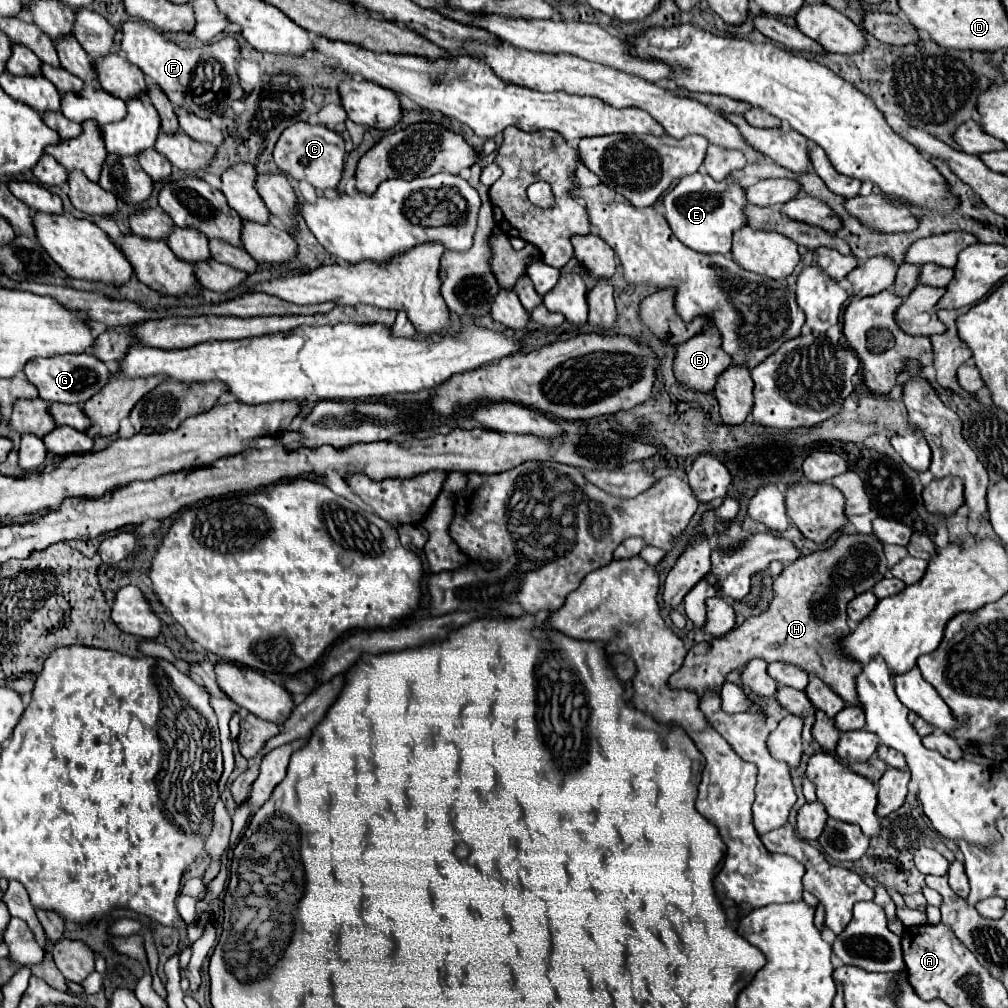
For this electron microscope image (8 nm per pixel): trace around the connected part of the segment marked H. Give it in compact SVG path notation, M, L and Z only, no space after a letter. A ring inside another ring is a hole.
M847 534L847 536L839 536L835 546L827 548L827 550L819 550L813 552L809 556L799 558L797 562L789 564L779 578L773 584L773 590L777 592L769 610L763 616L757 618L747 618L739 628L731 630L729 634L713 640L713 642L699 642L695 644L687 656L683 666L669 678L669 686L671 688L685 688L695 692L697 696L703 696L705 690L715 690L719 692L727 674L743 664L747 664L753 658L761 658L765 662L787 662L787 664L795 664L803 670L807 670L813 676L819 676L827 686L831 686L847 704L857 704L857 692L855 692L855 676L861 670L861 664L857 660L847 660L847 656L843 656L843 650L839 648L839 640L845 638L851 628L847 626L847 604L849 600L853 600L855 596L859 596L861 592L867 592L875 586L875 582L879 582L881 578L887 576L887 558L883 554L883 544L877 536L873 534Z

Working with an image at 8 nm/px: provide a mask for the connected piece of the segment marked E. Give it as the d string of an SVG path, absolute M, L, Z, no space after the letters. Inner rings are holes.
M691 174L681 178L681 182L663 198L663 204L665 218L675 236L685 246L703 254L729 254L733 232L747 226L745 188L737 182L729 182L729 178L715 182L709 176Z

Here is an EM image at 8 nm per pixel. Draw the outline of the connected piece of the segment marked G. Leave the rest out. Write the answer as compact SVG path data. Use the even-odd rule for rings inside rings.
M63 354L51 358L35 358L25 366L27 380L39 390L39 396L47 402L65 402L79 404L87 402L87 398L95 396L109 382L109 368L95 358L93 354Z

